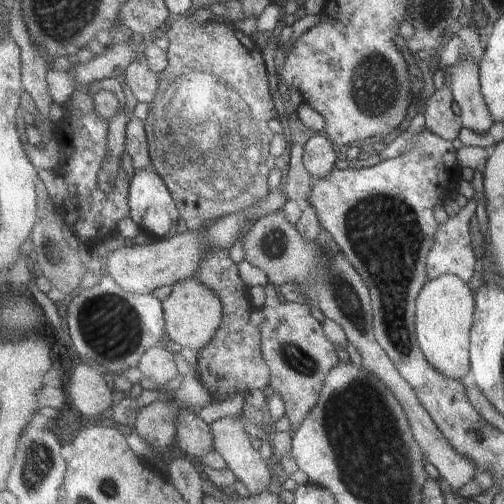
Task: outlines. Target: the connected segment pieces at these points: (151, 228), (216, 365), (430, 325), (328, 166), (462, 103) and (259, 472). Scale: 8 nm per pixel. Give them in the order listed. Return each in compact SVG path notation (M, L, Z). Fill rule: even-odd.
M153 168L135 171L130 184L129 202L132 212L130 218L136 223L140 232L147 232L153 240L168 239L178 234L175 228L182 218L180 209L177 208L176 200L162 176Z
M218 248L209 250L204 256L204 261L198 270L197 277L201 279L201 282L209 285L221 297L224 304L224 318L219 330L216 332L213 340L203 350L200 350L198 354L197 378L199 382L211 395L223 393L219 395L225 395L226 397L238 390L246 391L249 389L253 390L253 388L262 390L265 384L269 386L272 372L262 353L262 334L259 327L251 324L251 312L255 305L245 286L245 282L243 282L243 278L239 276L237 264L229 258L229 249Z
M445 275L426 283L416 302L416 333L421 350L435 368L455 380L465 378L472 370L470 335L475 314L475 292L455 275Z
M313 133L305 143L304 163L314 180L327 177L341 157L341 150L321 133Z
M467 57L463 62L451 65L452 91L458 113L465 127L483 134L494 124L482 93L478 64Z
M223 417L210 424L214 436L214 448L226 461L227 467L235 474L236 478L247 488L249 496L256 497L267 491L271 484L270 463L263 460L253 446L249 434L245 432L243 424L238 417Z

